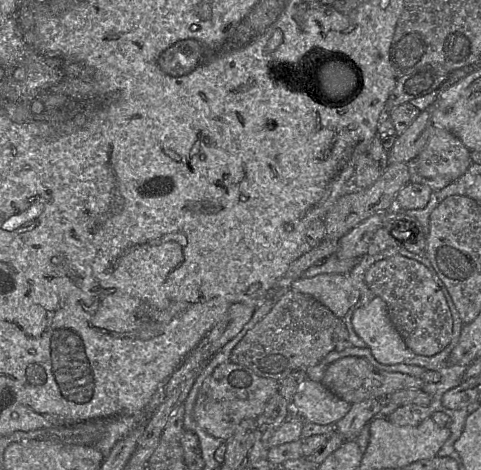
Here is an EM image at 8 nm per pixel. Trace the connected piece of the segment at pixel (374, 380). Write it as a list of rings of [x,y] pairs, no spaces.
[[[355,356],[345,357],[331,363],[321,383],[334,395],[351,405],[368,399],[383,399],[389,394],[405,389],[421,389],[425,385],[421,378],[400,372],[382,371],[365,358]]]

